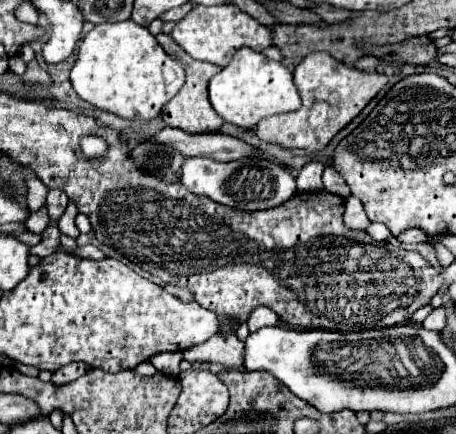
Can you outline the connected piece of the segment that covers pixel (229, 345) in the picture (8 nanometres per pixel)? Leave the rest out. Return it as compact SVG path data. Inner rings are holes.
M218 334L206 340L204 344L196 344L184 352L184 360L202 362L202 364L220 364L222 368L240 368L244 356L244 342L236 338L236 334Z

